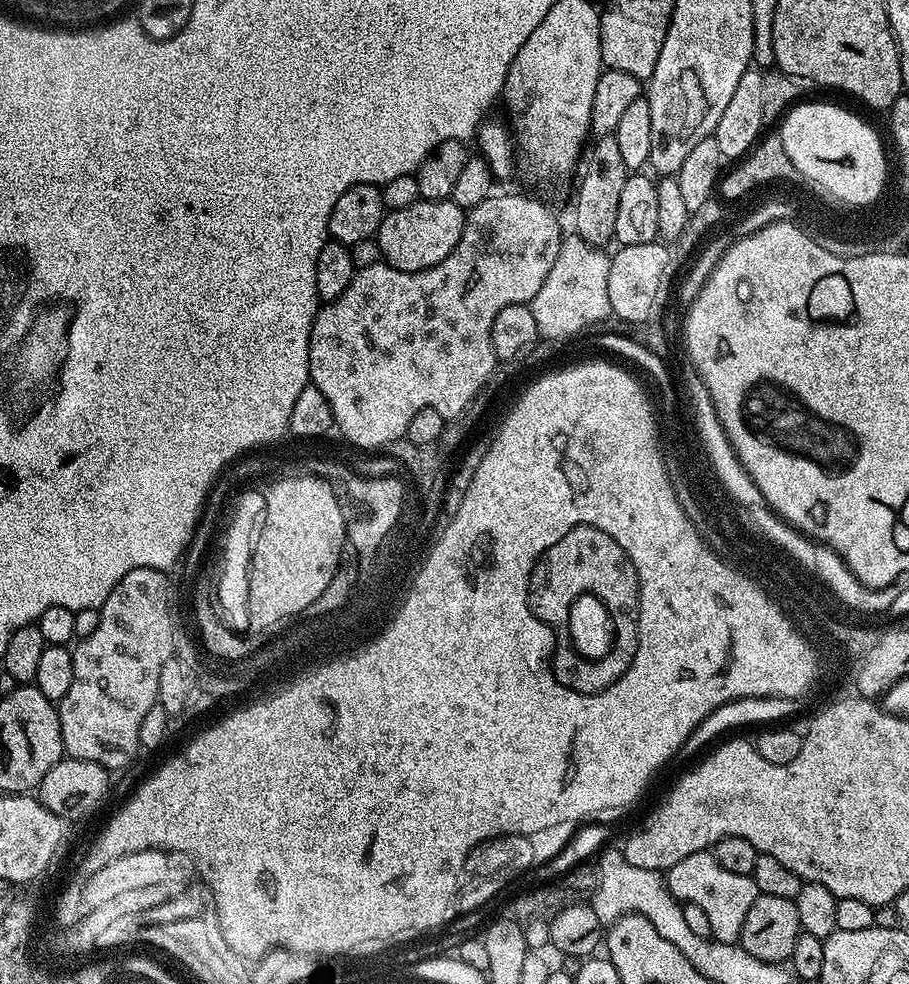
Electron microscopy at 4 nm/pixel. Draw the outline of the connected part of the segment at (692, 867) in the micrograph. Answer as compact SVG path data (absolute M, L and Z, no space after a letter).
M711 851L690 854L690 858L682 858L666 873L670 894L679 900L681 905L693 904L703 909L710 918L712 936L722 944L736 944L742 934L743 924L750 906L760 896L760 891L751 876L733 874L718 862Z

